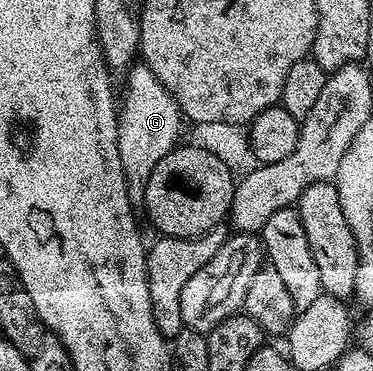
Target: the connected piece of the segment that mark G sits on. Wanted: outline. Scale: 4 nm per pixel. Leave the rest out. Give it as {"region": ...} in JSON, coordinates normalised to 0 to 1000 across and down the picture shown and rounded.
{"region":[[[367,167],[343,186],[346,208],[335,216],[335,261],[319,270],[319,310],[314,318],[314,391],[319,426],[330,437],[330,469],[346,504],[346,534],[359,544],[389,536],[394,480],[405,480],[405,458],[461,399],[477,396],[485,367],[491,315],[485,291],[458,264],[458,253],[405,199],[386,167]]]}

